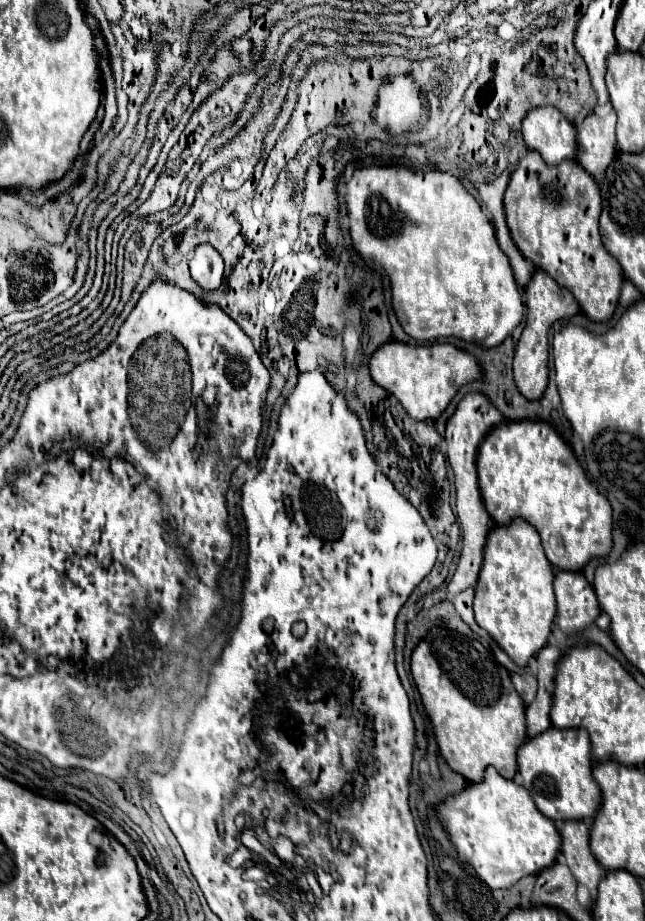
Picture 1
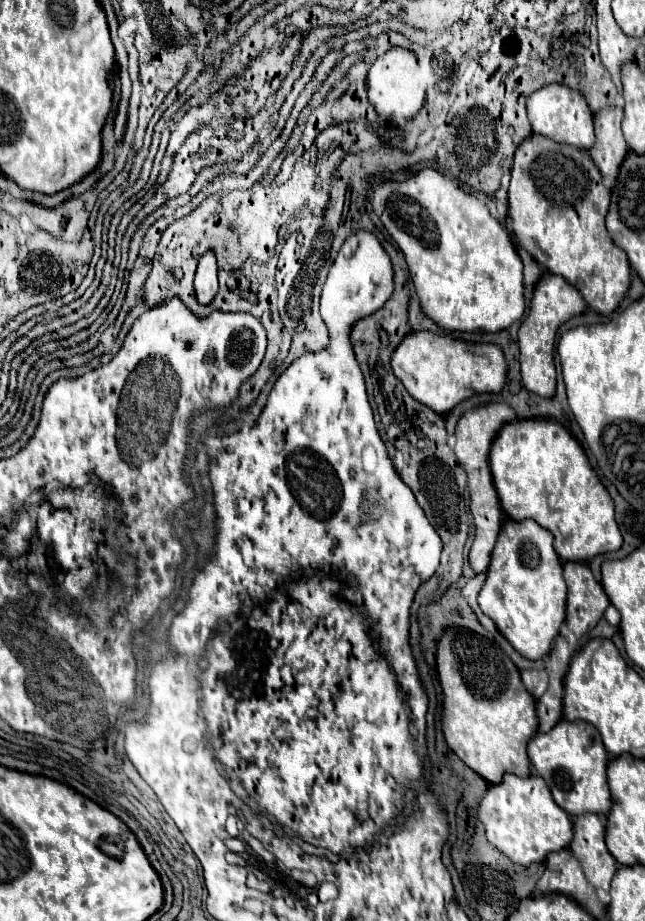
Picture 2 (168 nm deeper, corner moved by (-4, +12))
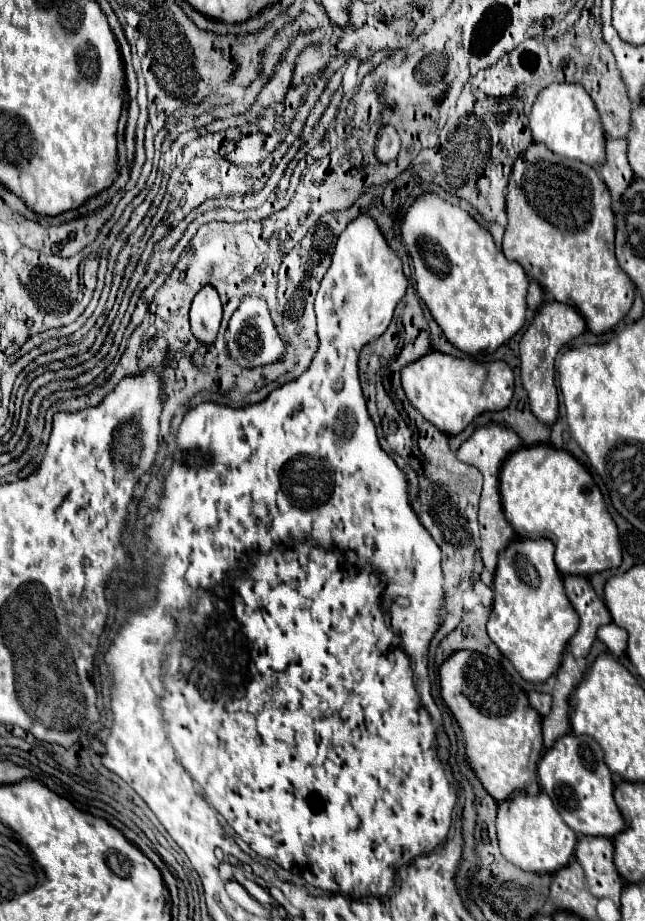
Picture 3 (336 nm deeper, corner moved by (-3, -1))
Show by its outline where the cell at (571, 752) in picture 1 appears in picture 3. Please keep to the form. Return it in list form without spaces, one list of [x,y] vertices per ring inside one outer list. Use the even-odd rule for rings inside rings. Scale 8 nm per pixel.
[[[565,735],[539,759],[537,773],[543,791],[551,797],[563,821],[581,835],[601,835],[613,839],[625,829],[625,819],[613,799],[613,777],[605,763],[601,745],[591,737]]]

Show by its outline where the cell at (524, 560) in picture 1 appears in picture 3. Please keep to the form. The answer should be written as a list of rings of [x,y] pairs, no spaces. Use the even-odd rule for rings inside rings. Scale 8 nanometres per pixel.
[[[521,539],[513,541],[501,555],[499,565],[495,571],[493,581],[495,597],[493,607],[487,621],[487,633],[491,641],[497,645],[497,649],[513,663],[513,667],[519,671],[519,675],[529,683],[545,683],[551,675],[557,673],[561,665],[563,651],[569,643],[569,639],[577,631],[577,611],[571,607],[565,589],[563,589],[563,575],[557,571],[553,563],[553,543],[545,539]]]

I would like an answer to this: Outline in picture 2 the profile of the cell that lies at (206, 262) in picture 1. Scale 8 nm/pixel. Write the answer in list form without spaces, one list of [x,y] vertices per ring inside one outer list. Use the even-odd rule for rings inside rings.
[[[212,250],[204,252],[204,256],[198,262],[194,288],[196,288],[196,296],[202,304],[208,304],[214,298],[214,294],[218,292],[218,264],[216,264],[216,256]]]

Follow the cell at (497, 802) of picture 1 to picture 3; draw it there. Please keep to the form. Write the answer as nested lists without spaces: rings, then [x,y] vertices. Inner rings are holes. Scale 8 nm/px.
[[[543,791],[539,795],[513,793],[507,801],[499,803],[497,837],[501,853],[517,867],[533,873],[555,873],[565,867],[571,861],[577,843],[577,835],[567,827],[549,795]]]

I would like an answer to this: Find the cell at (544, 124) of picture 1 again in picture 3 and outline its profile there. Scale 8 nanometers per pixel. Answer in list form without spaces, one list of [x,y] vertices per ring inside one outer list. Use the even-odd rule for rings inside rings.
[[[551,83],[537,95],[529,121],[531,121],[533,141],[545,143],[553,153],[567,159],[583,161],[591,167],[605,163],[605,131],[601,125],[599,111],[583,85]]]

